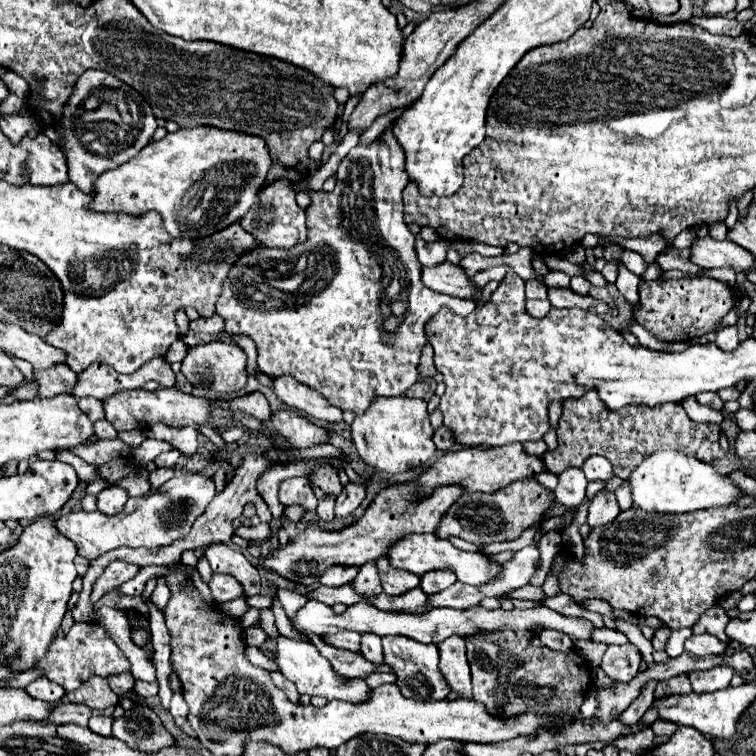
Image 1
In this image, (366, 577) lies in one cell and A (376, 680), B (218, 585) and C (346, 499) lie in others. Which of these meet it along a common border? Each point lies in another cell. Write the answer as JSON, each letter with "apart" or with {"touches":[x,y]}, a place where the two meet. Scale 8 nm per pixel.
{"A":"apart","B":"apart","C":"apart"}

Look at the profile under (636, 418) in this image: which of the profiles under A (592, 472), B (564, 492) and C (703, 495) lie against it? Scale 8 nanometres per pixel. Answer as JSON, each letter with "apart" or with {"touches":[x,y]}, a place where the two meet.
{"A":{"touches":[604,457]},"B":{"touches":[568,468]},"C":{"touches":[682,453]}}

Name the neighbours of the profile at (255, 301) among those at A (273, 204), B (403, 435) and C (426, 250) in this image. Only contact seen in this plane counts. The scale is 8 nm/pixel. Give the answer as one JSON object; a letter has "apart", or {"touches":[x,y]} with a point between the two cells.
{"A":{"touches":[295,243]},"B":{"touches":[377,397]},"C":{"touches":[415,254]}}

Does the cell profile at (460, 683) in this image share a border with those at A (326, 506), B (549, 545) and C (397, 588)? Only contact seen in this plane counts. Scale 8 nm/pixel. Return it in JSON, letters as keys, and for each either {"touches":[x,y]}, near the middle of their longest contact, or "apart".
{"A":"apart","B":"apart","C":"apart"}

